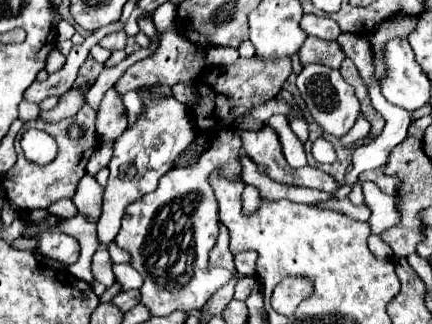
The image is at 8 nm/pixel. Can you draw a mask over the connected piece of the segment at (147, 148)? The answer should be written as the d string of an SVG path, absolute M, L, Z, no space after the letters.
M151 86L137 88L137 94L143 102L143 112L137 116L135 124L129 126L115 142L115 154L109 162L109 182L105 188L103 196L103 214L97 224L97 238L99 238L99 248L93 256L93 274L95 280L105 284L107 288L115 282L115 274L111 270L113 260L109 256L107 246L115 240L119 232L119 224L123 218L125 208L141 198L147 192L153 192L165 172L171 170L173 160L191 144L195 138L195 124L193 116L187 106L183 106L173 94L163 96L157 92L151 92Z

